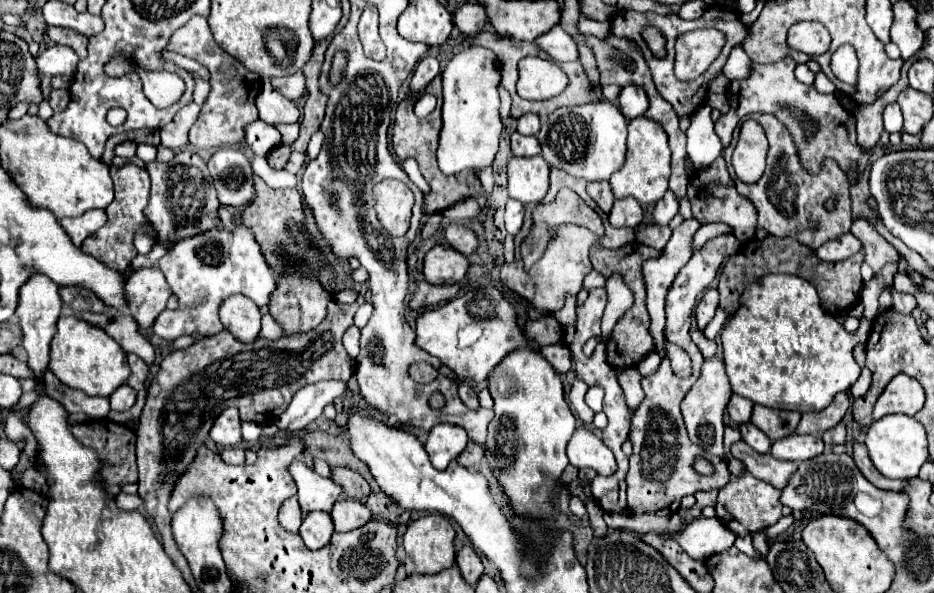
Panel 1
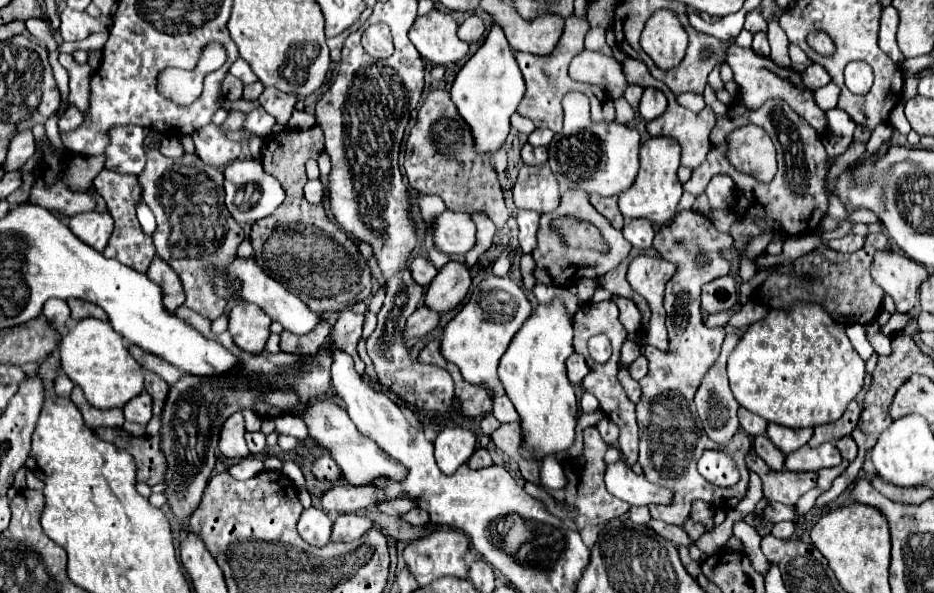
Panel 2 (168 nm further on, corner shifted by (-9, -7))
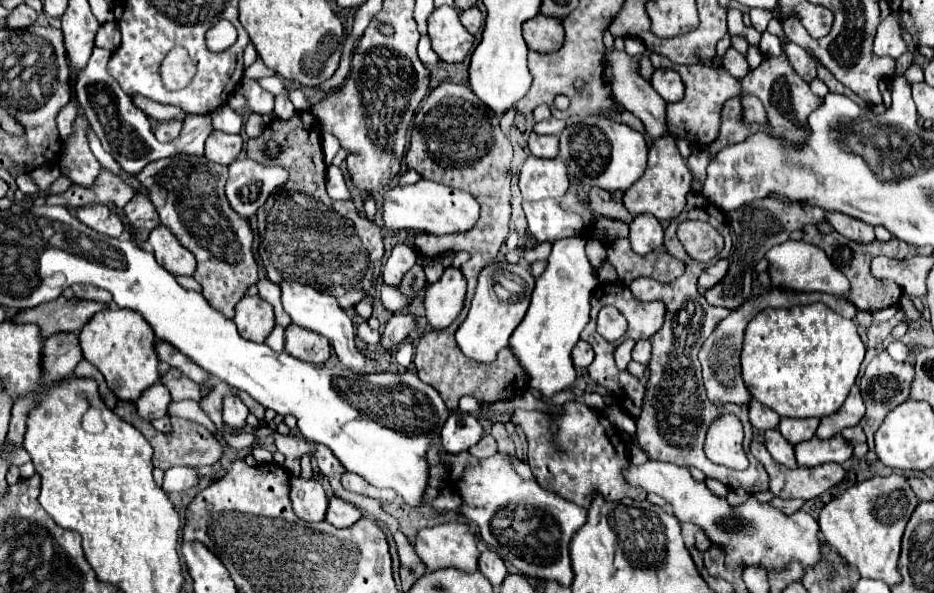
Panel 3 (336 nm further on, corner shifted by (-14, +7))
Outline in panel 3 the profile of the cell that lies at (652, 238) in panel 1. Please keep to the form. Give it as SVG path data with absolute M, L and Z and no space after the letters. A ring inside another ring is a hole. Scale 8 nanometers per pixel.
M690 193L688 195L688 203L686 209L674 219L670 221L668 229L666 229L666 241L664 241L664 249L666 253L680 257L686 263L686 271L682 277L678 277L672 283L658 283L654 279L634 279L630 283L630 291L634 293L634 297L638 297L638 301L651 302L662 301L666 305L666 321L662 325L660 331L656 331L650 337L652 343L652 359L650 359L650 379L646 383L646 395L644 395L644 405L642 405L642 413L636 419L638 425L638 445L648 453L648 457L656 459L656 461L668 461L674 465L694 465L700 471L706 473L706 477L714 477L718 481L722 481L726 487L744 487L750 495L758 493L758 491L766 491L768 489L768 475L762 467L762 463L754 457L750 457L750 467L746 471L732 471L728 467L718 467L716 463L712 463L706 455L704 455L704 435L710 427L710 423L722 413L722 407L728 407L744 425L744 439L746 445L752 439L752 425L748 421L748 405L714 405L708 397L706 397L706 389L702 383L702 373L700 373L700 361L698 361L698 351L702 347L702 343L706 341L706 337L714 331L714 327L730 313L728 309L718 309L708 305L708 301L704 299L704 295L698 293L698 275L713 265L720 258L728 258L731 254L733 246L732 234L726 215L716 207L710 205L710 201L706 201L700 193ZM682 221L706 221L710 225L716 227L716 231L724 237L726 247L720 251L720 254L708 263L698 263L692 261L682 243L676 237L676 229Z

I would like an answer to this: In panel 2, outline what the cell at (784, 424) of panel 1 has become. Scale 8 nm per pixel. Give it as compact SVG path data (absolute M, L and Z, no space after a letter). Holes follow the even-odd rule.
M777 423L767 425L767 437L785 453L791 453L791 451L803 447L811 435L813 435L813 429L809 429L809 427L793 431L793 427L777 427Z

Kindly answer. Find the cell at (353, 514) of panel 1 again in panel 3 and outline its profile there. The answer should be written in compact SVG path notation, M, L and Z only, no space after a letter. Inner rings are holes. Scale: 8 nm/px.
M332 497L328 503L328 511L326 511L326 521L334 527L350 527L354 525L358 519L362 517L362 511L358 507L354 507L352 503L346 503L338 497Z

